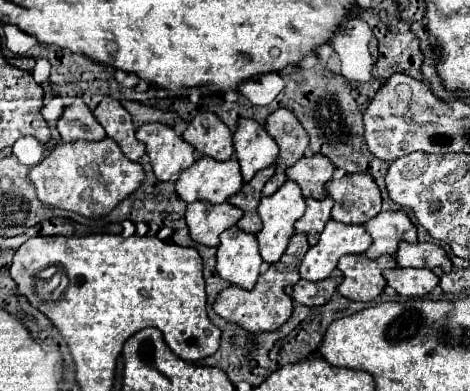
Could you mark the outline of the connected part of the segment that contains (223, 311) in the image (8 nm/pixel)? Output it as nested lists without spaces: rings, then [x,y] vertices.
[[[294,234],[290,238],[290,244],[284,252],[284,258],[280,258],[280,262],[276,264],[270,264],[268,270],[264,274],[260,274],[256,286],[248,292],[248,290],[242,290],[238,286],[228,286],[226,290],[222,290],[214,302],[214,312],[228,320],[228,322],[234,322],[238,326],[242,326],[244,330],[248,332],[268,332],[268,330],[276,330],[280,328],[292,314],[292,298],[284,292],[286,286],[292,286],[300,280],[300,272],[298,272],[298,266],[304,258],[304,254],[308,252],[308,240],[306,240],[306,234]]]

